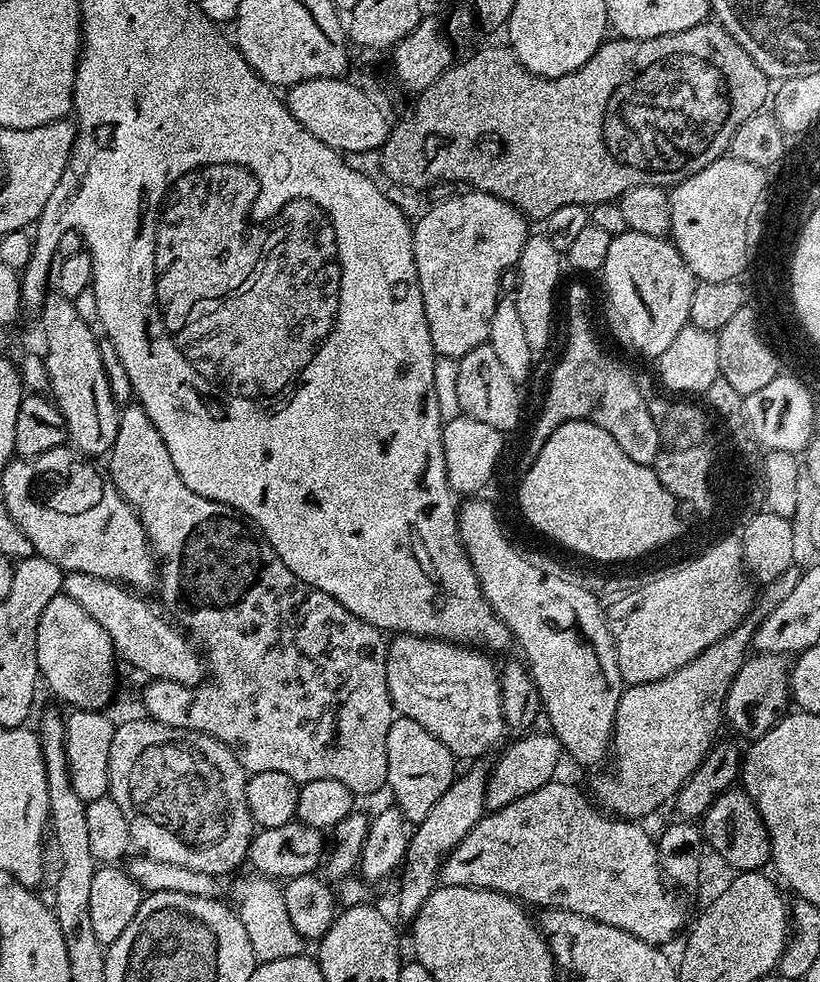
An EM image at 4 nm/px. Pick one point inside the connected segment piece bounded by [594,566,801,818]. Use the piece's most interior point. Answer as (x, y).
(664, 729)

